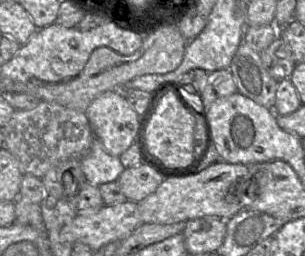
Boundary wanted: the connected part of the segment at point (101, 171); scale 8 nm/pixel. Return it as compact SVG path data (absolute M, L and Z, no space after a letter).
M96 137L93 138L90 150L81 158L81 166L86 181L97 187L117 181L125 170L119 157L107 153Z

